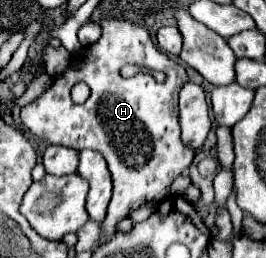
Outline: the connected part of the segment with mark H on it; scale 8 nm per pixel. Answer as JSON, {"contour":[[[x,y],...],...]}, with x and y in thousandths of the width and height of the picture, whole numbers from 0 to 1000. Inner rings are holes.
{"contour":[[[383,74],[376,105],[376,151],[316,182],[308,205],[286,205],[248,275],[211,291],[150,376],[83,415],[75,461],[135,531],[188,562],[241,562],[293,585],[353,578],[383,593],[429,702],[406,833],[383,857],[391,934],[406,934],[429,911],[429,872],[466,849],[489,810],[632,764],[639,709],[707,655],[729,585],[692,570],[669,477],[669,360],[707,322],[692,260],[579,182],[541,97],[466,74]],[[466,252],[609,275],[624,283],[624,314],[594,322],[564,283],[511,283],[474,306],[451,291]],[[301,314],[316,314],[346,360],[323,399],[286,407],[263,384],[263,345]]]}

